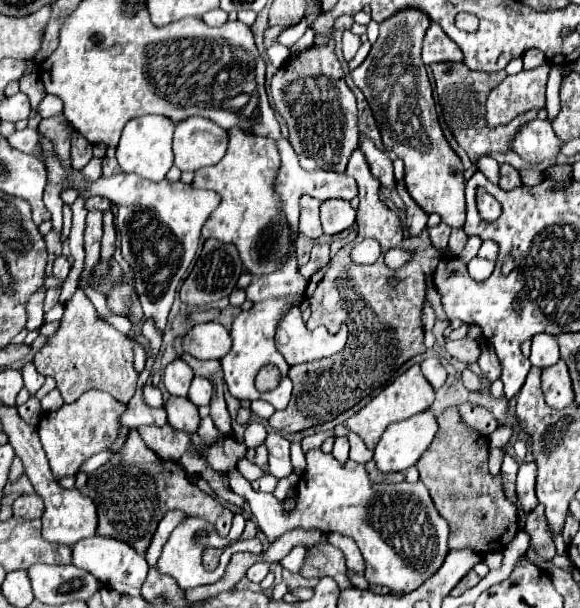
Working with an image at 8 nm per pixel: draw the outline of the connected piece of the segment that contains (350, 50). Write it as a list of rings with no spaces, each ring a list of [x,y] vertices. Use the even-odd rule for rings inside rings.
[[[344,31],[342,51],[344,51],[344,59],[346,59],[346,61],[350,61],[350,59],[356,55],[356,51],[360,49],[360,45],[362,45],[362,41],[360,41],[358,35],[354,35],[352,31]]]

